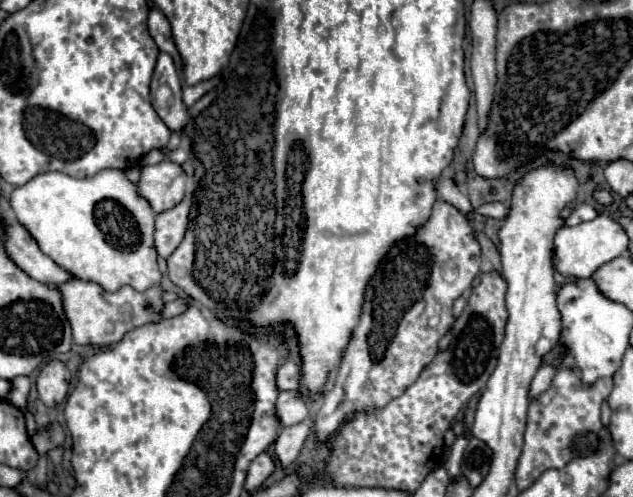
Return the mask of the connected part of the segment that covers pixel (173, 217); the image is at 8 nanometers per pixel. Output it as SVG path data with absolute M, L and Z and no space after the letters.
M187 195L179 205L169 211L163 211L155 219L155 247L161 257L169 257L173 249L183 241L183 235L189 225L191 195Z

